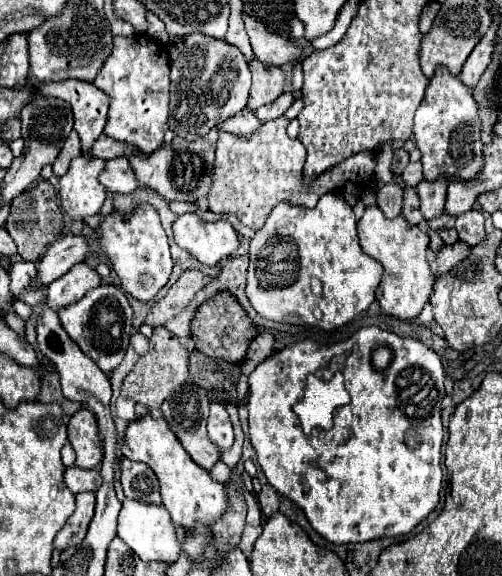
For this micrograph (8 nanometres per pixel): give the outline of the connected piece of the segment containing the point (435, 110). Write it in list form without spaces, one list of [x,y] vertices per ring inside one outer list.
[[[439,66],[435,76],[427,84],[425,96],[415,112],[413,136],[417,148],[423,154],[423,176],[429,182],[437,180],[439,176],[475,180],[485,166],[479,108],[473,100],[471,90],[445,66]]]

